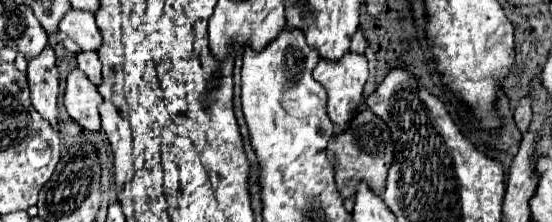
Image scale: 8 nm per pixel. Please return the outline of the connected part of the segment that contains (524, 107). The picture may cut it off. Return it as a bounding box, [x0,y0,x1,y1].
[515,98,533,132]

